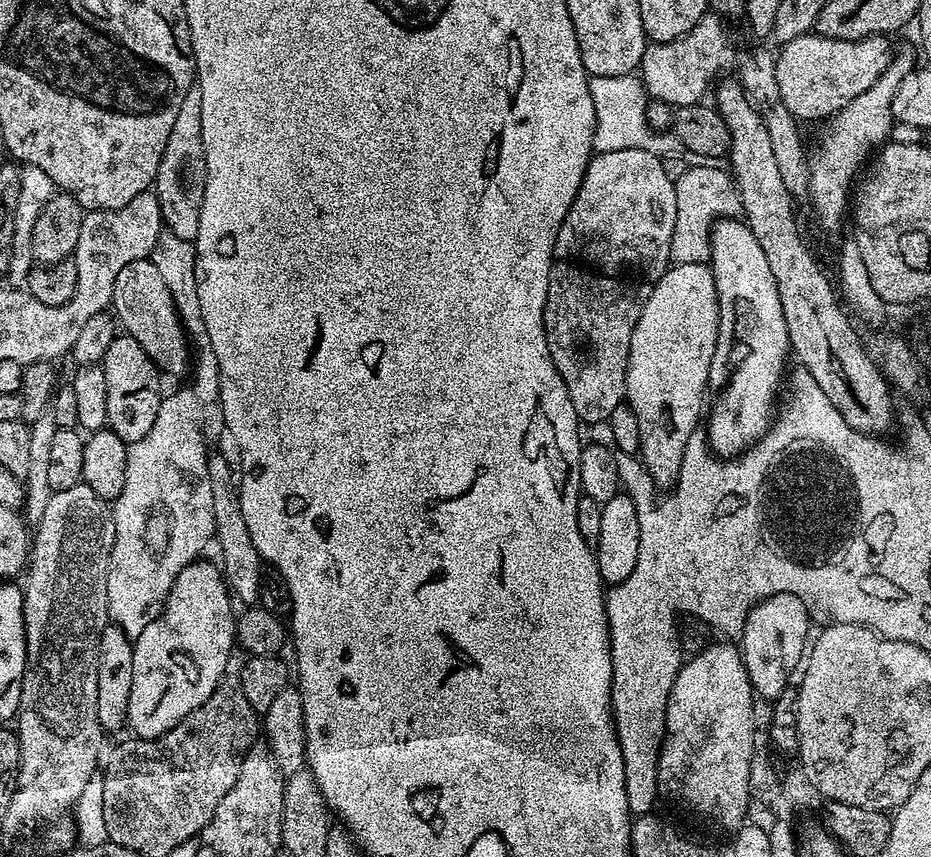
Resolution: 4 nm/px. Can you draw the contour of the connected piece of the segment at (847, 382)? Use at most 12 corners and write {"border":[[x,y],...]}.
{"border":[[739,79],[715,85],[726,160],[799,367],[854,430],[893,389],[808,249]]}

